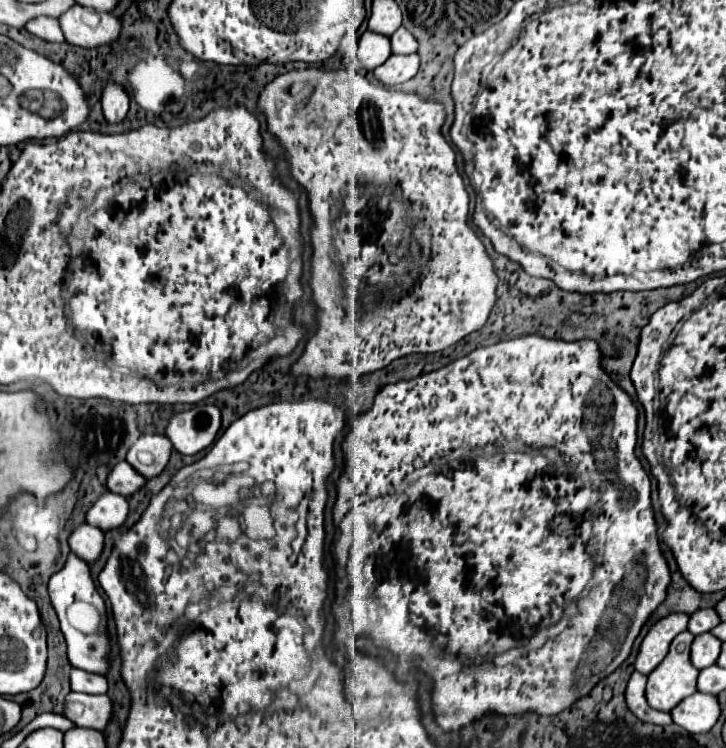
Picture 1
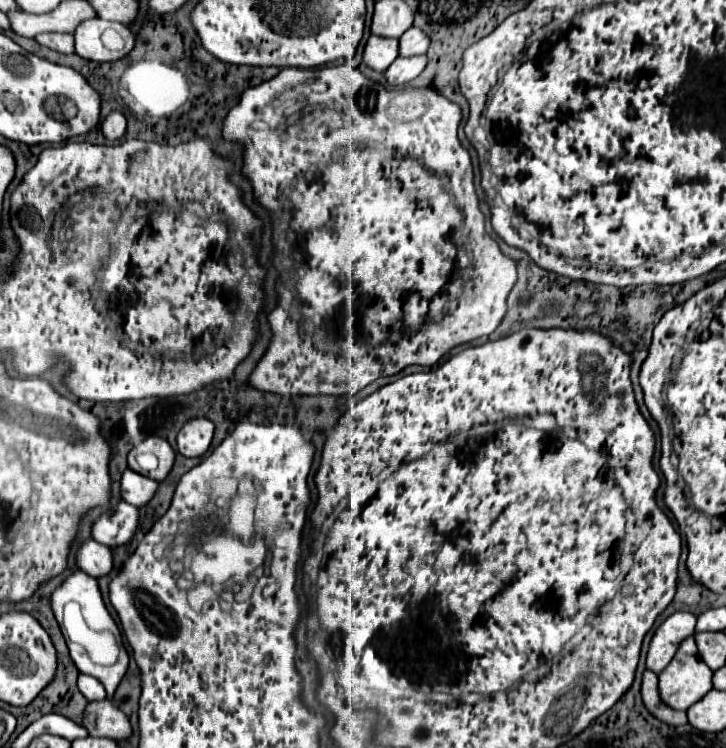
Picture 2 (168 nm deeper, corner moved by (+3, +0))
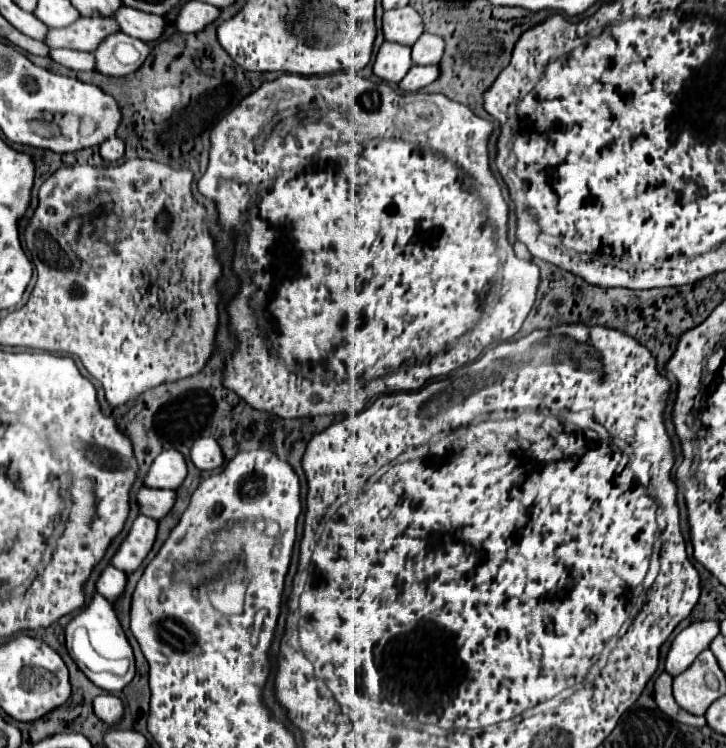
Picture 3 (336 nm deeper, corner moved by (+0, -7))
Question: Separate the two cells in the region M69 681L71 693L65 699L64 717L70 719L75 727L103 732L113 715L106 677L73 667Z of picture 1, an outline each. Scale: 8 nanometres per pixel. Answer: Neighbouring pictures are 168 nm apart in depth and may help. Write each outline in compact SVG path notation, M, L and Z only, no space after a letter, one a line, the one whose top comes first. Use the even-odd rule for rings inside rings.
M72 668L69 672L71 691L91 695L107 695L109 682L105 676Z
M71 691L65 699L65 718L75 727L103 732L113 715L113 701L109 695L91 695Z

